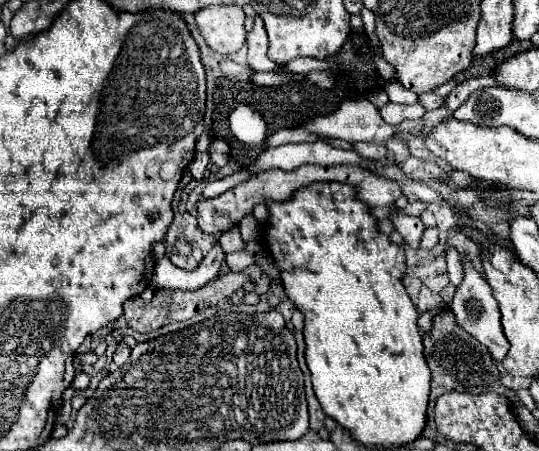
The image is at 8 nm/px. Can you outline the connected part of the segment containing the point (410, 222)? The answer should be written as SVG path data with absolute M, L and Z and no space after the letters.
M394 208L388 218L390 218L390 222L394 224L394 230L400 232L400 236L404 238L404 242L406 242L410 248L418 250L418 248L420 248L422 234L424 234L424 224L422 224L422 220L420 220L418 216L408 216L408 214L404 214L404 212L398 210L398 208Z

